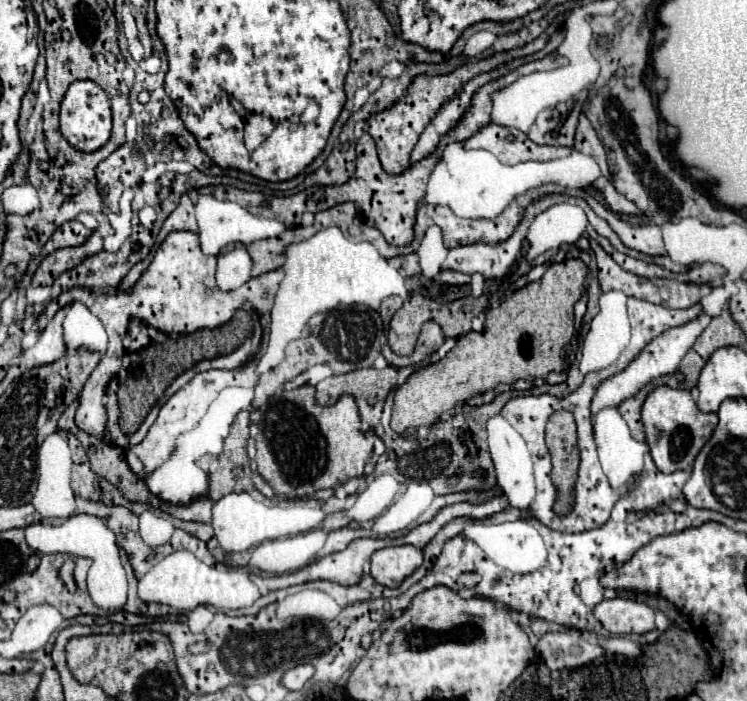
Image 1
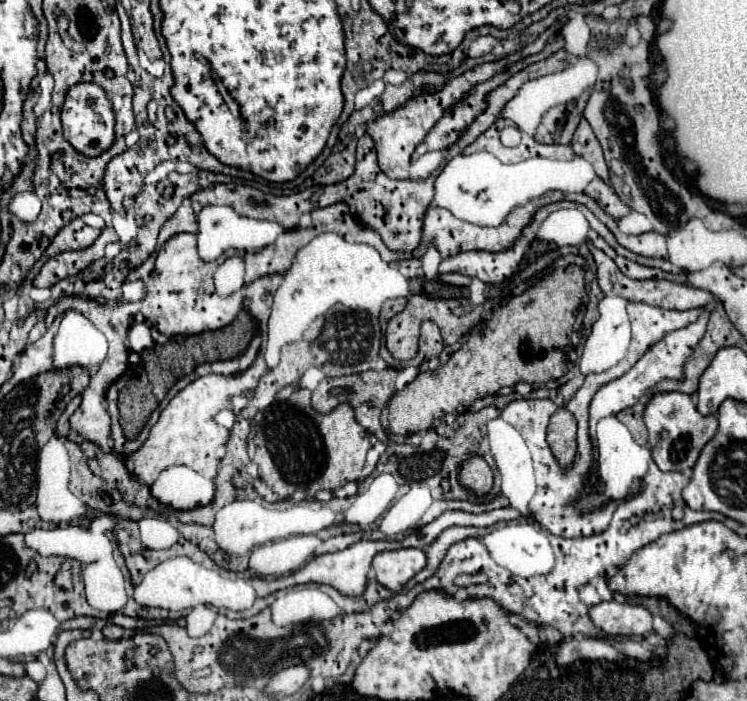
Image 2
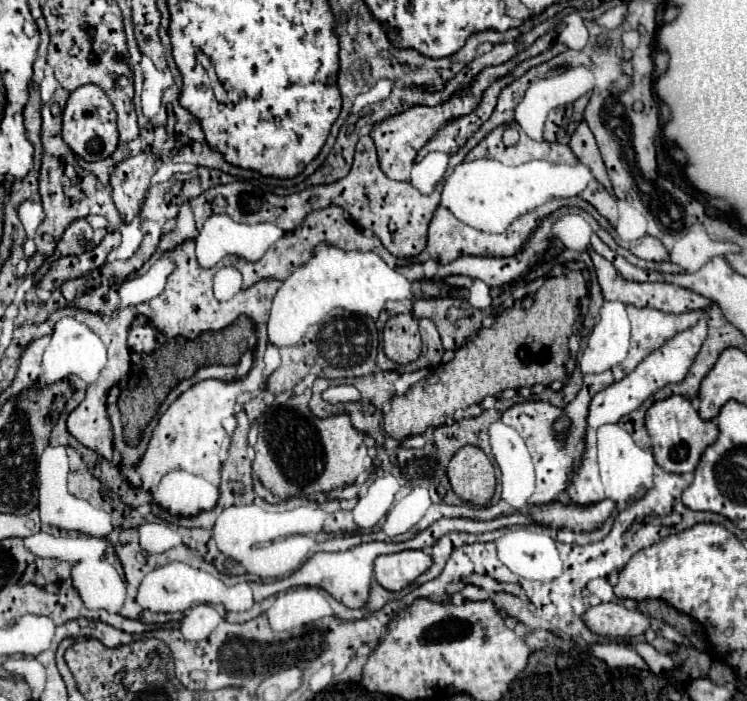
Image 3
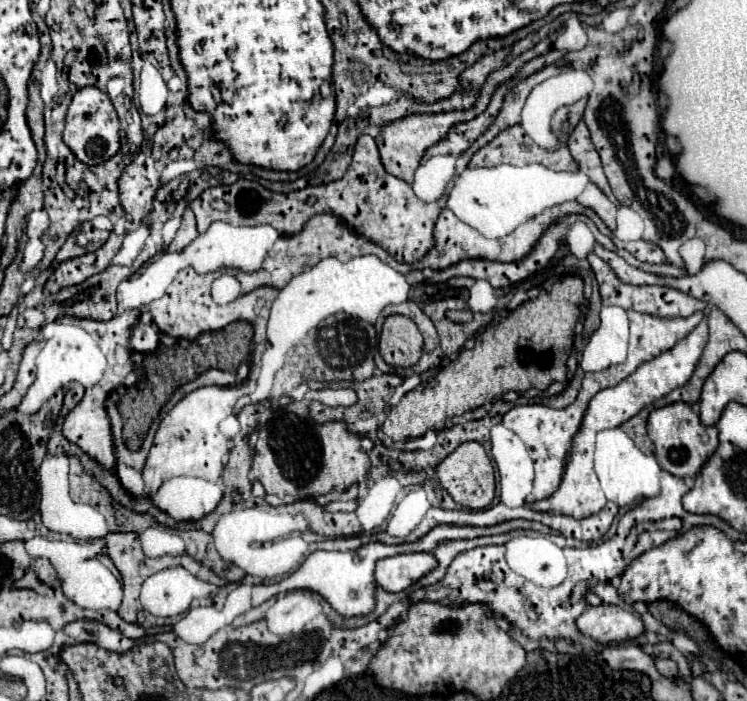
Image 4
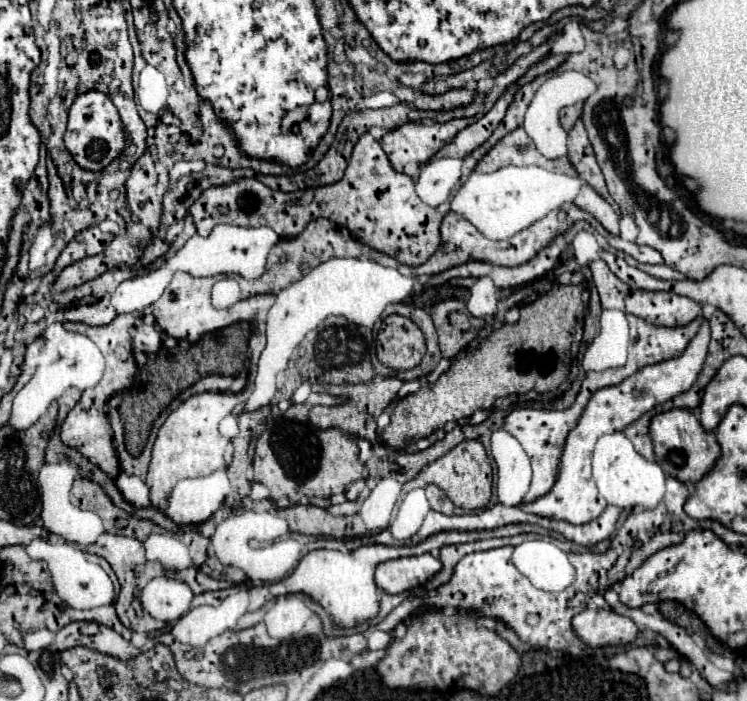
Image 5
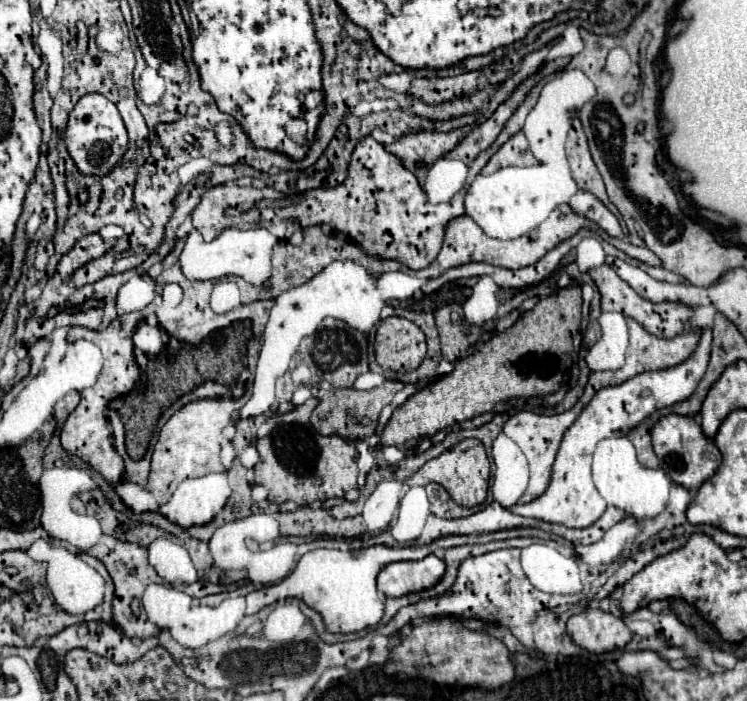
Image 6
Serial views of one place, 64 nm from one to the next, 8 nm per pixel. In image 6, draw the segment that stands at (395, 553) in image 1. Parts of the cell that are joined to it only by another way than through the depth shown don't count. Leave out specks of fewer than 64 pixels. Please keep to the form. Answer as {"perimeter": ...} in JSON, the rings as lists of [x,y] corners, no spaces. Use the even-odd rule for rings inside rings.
{"perimeter":[[[434,554],[418,562],[394,562],[378,574],[378,588],[388,598],[428,590],[436,580],[440,580],[440,576],[444,576],[444,568],[444,560]]]}

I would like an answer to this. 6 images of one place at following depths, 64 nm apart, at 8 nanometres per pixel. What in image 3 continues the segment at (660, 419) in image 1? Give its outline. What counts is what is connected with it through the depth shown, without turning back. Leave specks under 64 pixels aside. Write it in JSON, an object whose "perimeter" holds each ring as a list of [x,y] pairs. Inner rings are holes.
{"perimeter":[[[672,396],[668,400],[656,402],[650,406],[646,414],[646,428],[652,440],[652,452],[656,458],[656,464],[674,474],[694,472],[704,450],[712,446],[718,438],[718,426],[710,420],[702,420],[698,412],[692,408],[690,400],[684,396]]]}

